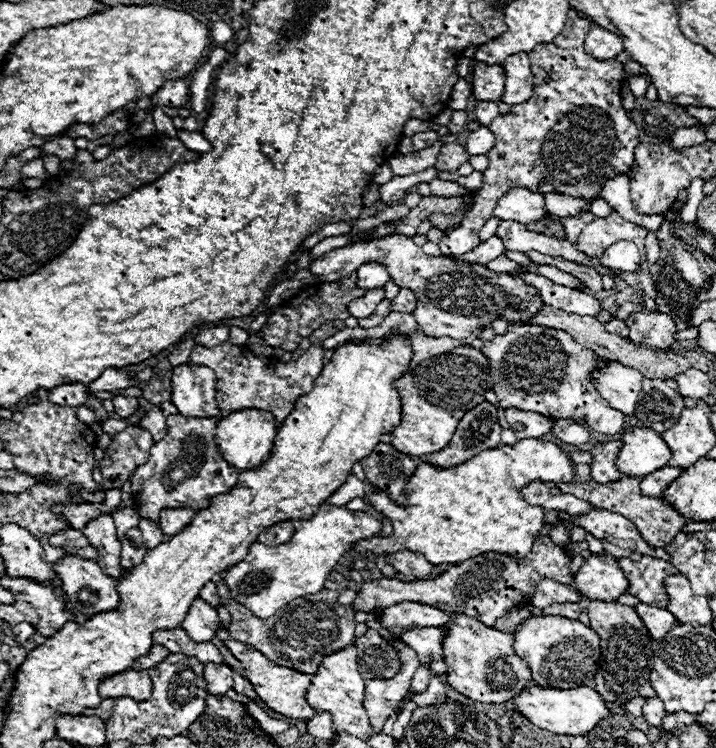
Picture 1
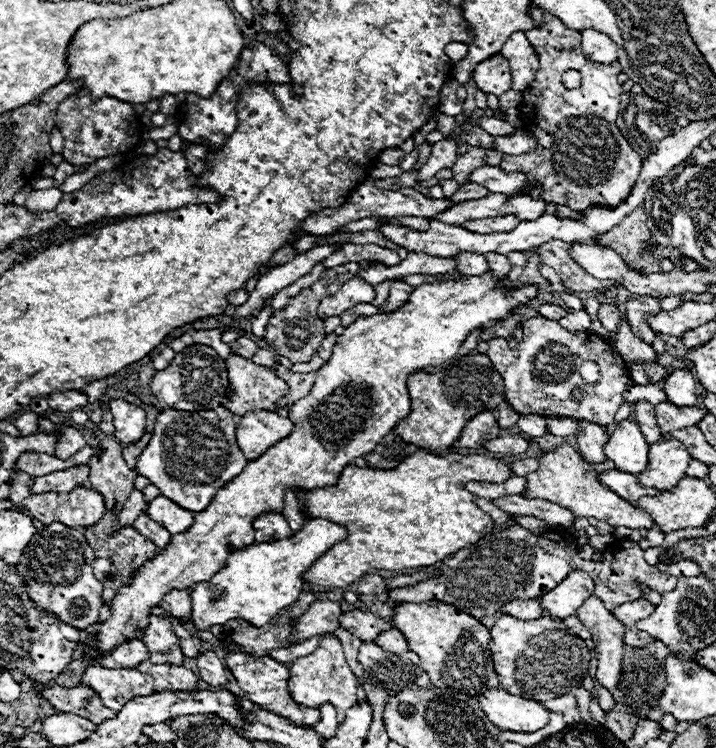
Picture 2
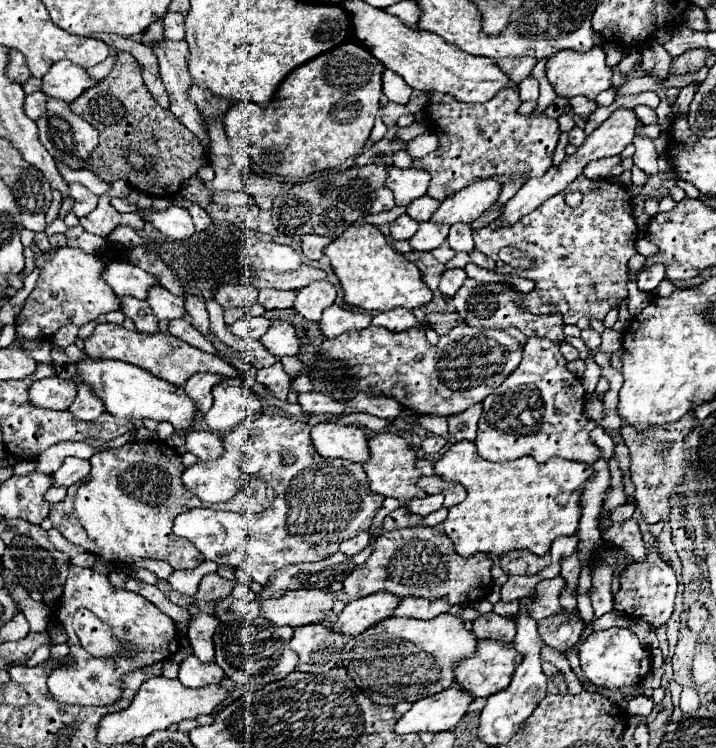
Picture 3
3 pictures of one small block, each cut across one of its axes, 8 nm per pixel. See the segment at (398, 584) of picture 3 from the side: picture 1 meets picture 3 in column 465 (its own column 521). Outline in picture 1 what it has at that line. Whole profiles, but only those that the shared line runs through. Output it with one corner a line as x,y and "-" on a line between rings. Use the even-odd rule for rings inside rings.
536,536
532,550
524,558
512,558
502,552
484,552
480,556
468,558
450,570
442,572
430,580
416,582
400,582
390,578
380,578
374,582
362,584
358,596
352,606
356,612
374,614
376,608
386,608
400,602
422,602
428,606
436,606
444,612
458,612
480,620
486,626
494,626
494,620
510,612
520,604
528,604
534,588
540,580
554,580
560,584
570,584
570,556
556,546
548,536

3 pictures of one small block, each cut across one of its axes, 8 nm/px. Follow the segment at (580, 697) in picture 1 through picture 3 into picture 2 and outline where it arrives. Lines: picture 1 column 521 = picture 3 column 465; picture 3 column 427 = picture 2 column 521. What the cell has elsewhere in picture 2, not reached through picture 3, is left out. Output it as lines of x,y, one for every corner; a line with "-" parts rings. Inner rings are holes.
492,688
478,696
480,710
500,730
536,732
548,724
548,710
520,696
508,694
504,688

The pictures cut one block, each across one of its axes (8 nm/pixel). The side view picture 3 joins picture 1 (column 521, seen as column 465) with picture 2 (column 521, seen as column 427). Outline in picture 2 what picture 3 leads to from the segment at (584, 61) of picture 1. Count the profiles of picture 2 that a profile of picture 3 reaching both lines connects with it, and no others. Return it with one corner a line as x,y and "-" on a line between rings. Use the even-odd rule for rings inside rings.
530,6
528,16
534,20
534,28
526,32
526,38
536,46
536,54
540,54
540,74
536,74
536,82
524,90
524,106
520,106
524,128
534,134
538,140
538,148
530,154
522,156
506,156
500,164
506,172
524,172
530,180
536,180
544,188
544,200
570,206
572,210
586,210
590,206
606,206
618,208
632,192
632,186
638,180
642,158
630,148
626,138
620,134
616,126
616,118
620,112
620,84
616,80
618,68
600,66
590,62
580,48
580,32
566,28
556,16
-
566,70
578,70
582,74
582,86
568,90
562,84
562,74

